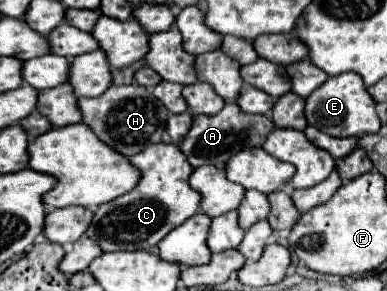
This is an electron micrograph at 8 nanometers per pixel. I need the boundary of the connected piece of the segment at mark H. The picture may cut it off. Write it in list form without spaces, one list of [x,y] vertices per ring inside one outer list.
[[[139,84],[109,86],[107,92],[97,98],[79,98],[77,108],[83,114],[83,124],[87,124],[101,142],[123,156],[133,156],[151,144],[159,144],[165,132],[165,120],[169,118],[167,108],[153,96],[151,88]]]

